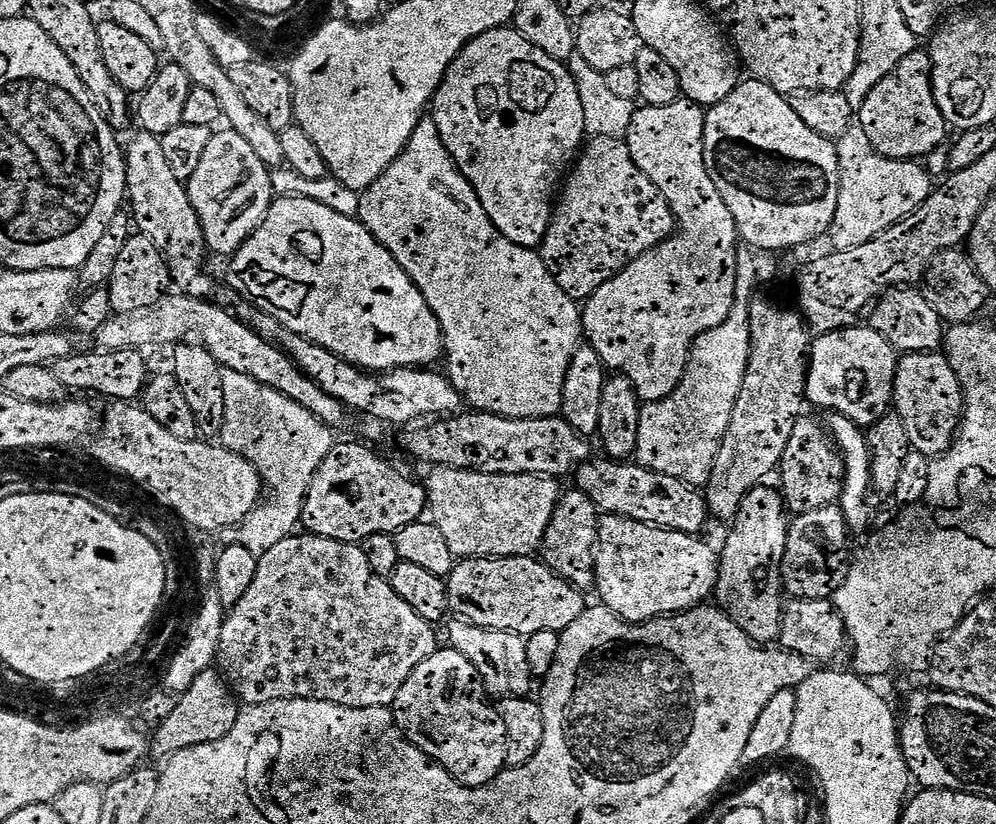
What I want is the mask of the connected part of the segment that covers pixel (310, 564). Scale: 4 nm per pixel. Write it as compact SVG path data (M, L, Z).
M311 534L300 535L287 536L282 542L278 542L278 546L266 550L255 561L256 573L254 582L250 582L250 590L242 594L237 604L231 605L230 611L224 617L221 644L216 656L219 671L228 681L233 693L245 705L265 704L275 700L321 700L347 708L391 709L400 699L400 691L402 686L406 686L406 678L410 678L410 674L414 674L416 667L426 658L430 658L430 654L438 651L436 632L428 625L429 617L421 614L411 601L401 598L399 591L385 577L374 574L370 562L366 562L366 554L360 544L343 544Z

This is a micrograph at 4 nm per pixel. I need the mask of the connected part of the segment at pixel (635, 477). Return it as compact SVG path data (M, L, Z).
M589 458L575 469L576 476L575 491L586 494L586 498L590 498L590 502L594 502L594 506L603 513L604 516L621 516L622 518L630 518L634 522L642 522L649 524L655 528L668 528L671 532L687 532L689 534L699 533L700 527L707 520L710 520L707 499L703 495L700 496L695 487L686 482L682 482L673 476L663 476L661 472L656 472L653 468L644 468L635 462L621 462L611 458L603 458L604 460L595 460Z

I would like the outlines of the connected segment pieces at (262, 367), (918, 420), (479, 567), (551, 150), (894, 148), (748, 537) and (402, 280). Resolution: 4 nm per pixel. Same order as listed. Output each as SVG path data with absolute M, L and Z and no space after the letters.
M183 294L172 295L165 295L164 299L152 308L131 312L125 316L113 315L112 319L106 322L106 326L102 326L102 330L94 334L94 340L100 343L97 345L109 352L117 352L123 348L149 350L148 348L156 348L159 344L179 346L185 341L199 341L206 350L210 350L210 354L214 354L216 361L227 371L246 374L259 384L278 390L286 398L298 402L298 406L310 410L310 414L317 416L324 424L337 426L336 424L343 422L345 406L313 382L283 348L259 336L239 316L229 309L228 313L226 309L219 308L216 302L196 300Z
M909 352L896 361L894 412L904 420L913 449L929 458L938 458L955 443L964 414L964 392L947 355L935 352Z
M497 556L495 558L464 558L452 568L452 573L446 578L446 600L453 608L455 615L461 620L469 620L483 628L516 632L522 637L530 637L539 632L563 633L576 624L586 611L585 593L571 584L543 559L531 556Z
M515 27L495 28L471 40L458 54L458 58L454 58L450 70L446 70L444 81L440 84L440 88L436 91L436 96L431 102L430 118L438 126L438 134L442 134L442 142L454 158L458 170L470 182L470 186L474 186L490 222L494 222L497 230L506 238L510 238L510 242L523 248L539 249L544 243L544 235L552 221L554 201L557 199L558 189L565 179L566 170L573 167L574 161L586 140L582 98L576 80L572 77L571 67L563 59L534 46L534 42L530 42L521 32L517 32Z
M917 50L906 54L906 58L902 58L902 62L898 62L898 66L894 66L894 70L890 70L890 74L886 74L886 78L882 78L874 90L870 90L870 94L866 94L866 102L862 102L858 109L858 127L864 131L866 138L870 138L870 146L874 146L878 154L895 160L919 161L943 145L940 143L944 135L950 132L950 126L944 121L942 110L938 110L938 102L934 98L932 60L927 51Z
M757 486L746 494L738 510L732 533L722 548L722 576L732 587L736 608L740 611L744 633L761 646L780 639L780 620L786 603L786 561L790 513L784 497L775 487Z
M287 194L273 199L266 218L260 223L258 230L236 251L235 256L231 257L230 264L232 264L233 274L236 275L237 290L256 307L271 314L282 326L286 326L286 330L290 330L294 334L302 334L306 338L318 342L318 346L326 346L326 350L330 350L335 356L340 356L346 362L356 364L373 374L391 372L393 368L427 369L429 366L435 365L434 362L439 356L441 359L445 355L444 335L440 329L438 318L432 313L426 298L422 298L418 286L409 278L406 270L402 270L402 266L398 266L394 254L390 254L390 250L386 250L386 246L382 246L382 242L378 242L378 238L374 238L374 234L370 234L367 226L360 223L357 217L338 214L334 210L330 210L330 206L322 206L322 202L314 202L310 198Z

